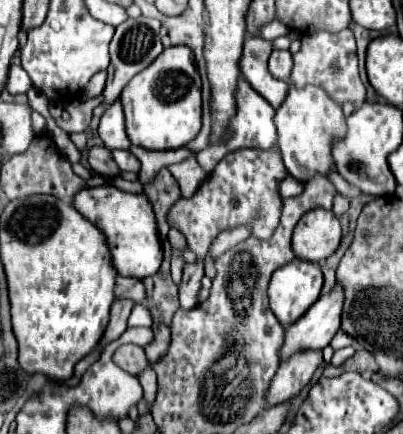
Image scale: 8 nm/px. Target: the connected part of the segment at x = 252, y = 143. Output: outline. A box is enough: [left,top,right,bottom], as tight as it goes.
[225,79,277,153]

